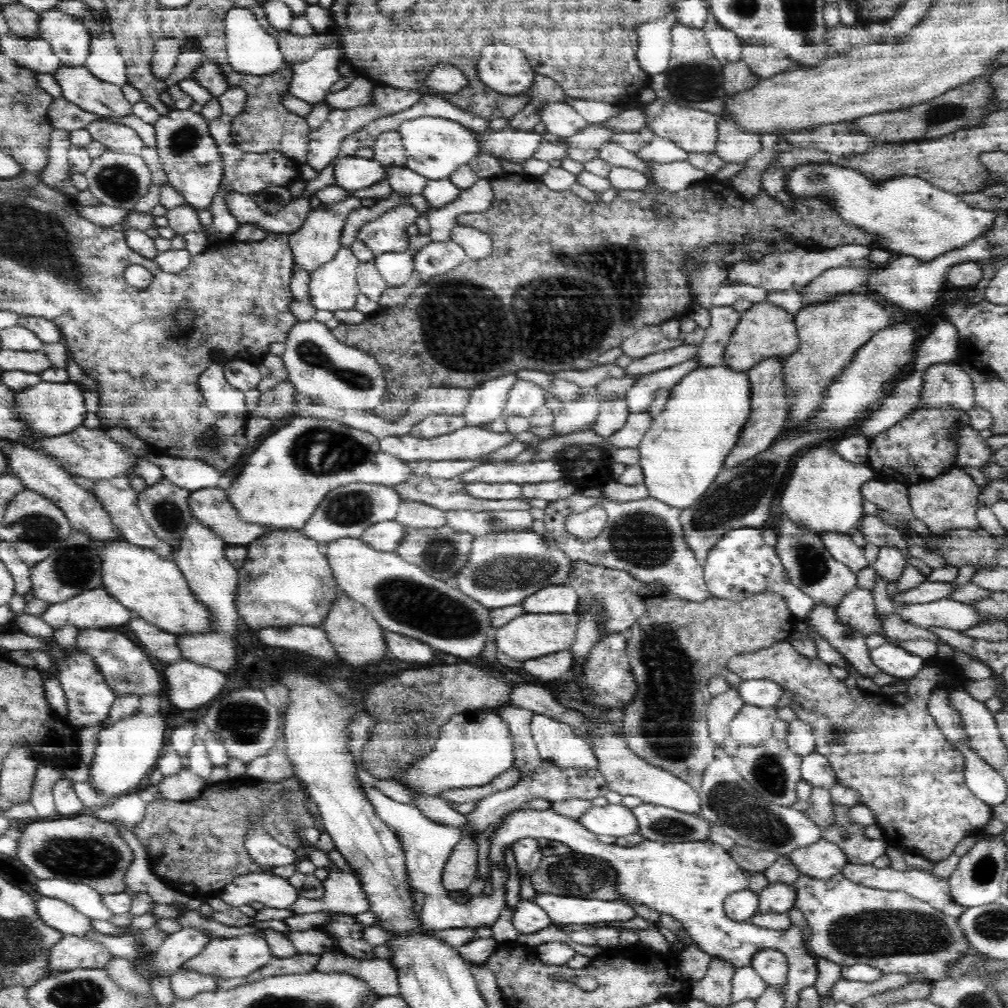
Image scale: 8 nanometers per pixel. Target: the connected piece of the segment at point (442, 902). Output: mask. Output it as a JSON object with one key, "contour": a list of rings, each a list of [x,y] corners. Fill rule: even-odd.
{"contour":[[[364,785],[367,800],[372,804],[376,814],[396,833],[401,846],[405,850],[406,870],[408,871],[411,888],[425,894],[424,904],[420,911],[420,921],[425,930],[447,930],[450,928],[478,928],[478,926],[490,926],[500,916],[500,910],[505,906],[505,882],[507,881],[507,868],[505,861],[500,864],[492,864],[488,858],[488,865],[492,868],[493,893],[491,895],[474,895],[468,903],[458,903],[448,893],[442,882],[442,872],[454,846],[458,844],[462,836],[461,830],[456,826],[441,825],[428,819],[420,810],[406,803],[400,803],[390,799],[382,792],[370,785]]]}

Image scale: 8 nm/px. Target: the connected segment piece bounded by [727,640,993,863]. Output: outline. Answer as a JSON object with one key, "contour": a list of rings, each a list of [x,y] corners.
{"contour":[[[789,640],[782,641],[780,643],[771,645],[769,648],[759,649],[754,653],[743,653],[734,656],[727,665],[728,671],[738,675],[741,681],[746,680],[759,680],[767,679],[778,685],[782,685],[782,689],[785,692],[790,692],[792,694],[792,702],[788,706],[798,715],[798,719],[802,720],[810,727],[812,727],[812,733],[814,733],[814,750],[822,756],[826,756],[830,761],[830,766],[833,766],[834,772],[836,773],[837,783],[842,787],[850,788],[851,791],[859,793],[859,797],[862,805],[866,805],[874,810],[874,818],[876,818],[876,824],[879,825],[881,831],[883,832],[883,840],[890,847],[894,847],[902,852],[906,853],[916,853],[924,858],[933,861],[934,863],[940,862],[945,858],[948,858],[951,854],[954,854],[954,848],[970,834],[974,832],[980,832],[983,834],[983,828],[990,822],[992,816],[992,807],[989,804],[982,802],[978,799],[972,792],[967,789],[965,784],[965,758],[962,752],[958,751],[950,741],[946,740],[944,734],[941,732],[940,728],[937,726],[934,718],[928,712],[928,701],[930,696],[932,696],[932,691],[936,688],[944,686],[942,680],[938,676],[938,662],[935,660],[930,660],[922,668],[914,678],[910,679],[908,682],[908,688],[906,688],[906,697],[908,697],[908,702],[901,704],[902,706],[878,706],[878,704],[868,704],[868,698],[870,697],[865,692],[862,692],[858,687],[848,688],[844,681],[835,678],[830,671],[830,667],[824,662],[816,659],[808,659],[802,654],[796,652],[793,648],[793,644]]]}

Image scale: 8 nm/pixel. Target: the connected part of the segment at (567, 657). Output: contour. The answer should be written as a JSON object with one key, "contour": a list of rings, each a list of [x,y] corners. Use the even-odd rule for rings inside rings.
{"contour":[[[572,648],[555,654],[540,656],[538,659],[524,660],[521,662],[526,675],[542,683],[553,681],[566,676],[574,666]]]}

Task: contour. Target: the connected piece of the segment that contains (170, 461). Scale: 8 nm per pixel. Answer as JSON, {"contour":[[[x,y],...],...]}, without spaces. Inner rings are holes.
{"contour":[[[149,453],[146,460],[159,466],[164,477],[180,488],[190,492],[198,489],[214,488],[220,484],[224,471],[195,458],[158,456]]]}

